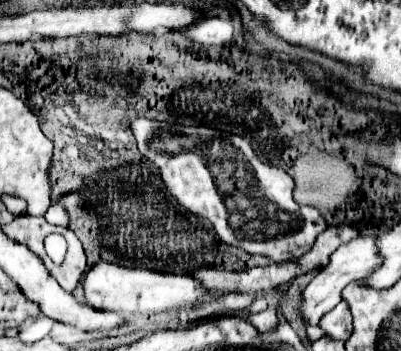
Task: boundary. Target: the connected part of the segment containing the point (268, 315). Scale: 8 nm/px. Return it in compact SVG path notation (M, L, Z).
M270 305L266 311L262 311L262 313L248 313L248 319L252 321L252 325L256 327L256 329L260 329L260 331L270 331L270 329L274 329L274 325L278 323L276 321L276 307L274 305Z

